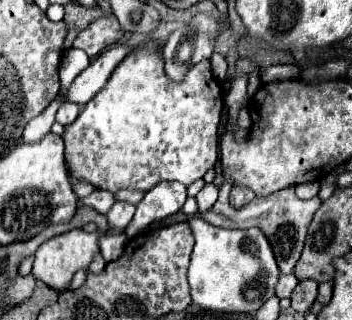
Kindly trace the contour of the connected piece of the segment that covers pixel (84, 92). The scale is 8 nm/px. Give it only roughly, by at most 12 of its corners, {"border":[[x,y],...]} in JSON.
{"border":[[115,45],[101,53],[69,89],[65,101],[85,105],[133,47]]}

